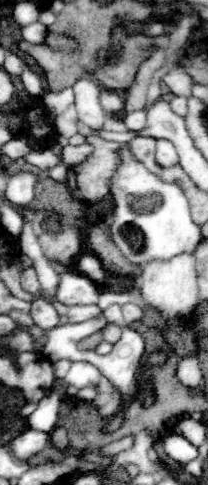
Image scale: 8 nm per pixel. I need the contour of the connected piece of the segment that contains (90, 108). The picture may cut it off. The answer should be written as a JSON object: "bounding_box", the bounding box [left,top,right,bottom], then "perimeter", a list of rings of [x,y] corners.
{"bounding_box":[72,73,106,131],"perimeter":[[[84,73],[76,79],[76,83],[72,85],[74,89],[74,97],[76,97],[76,109],[78,109],[78,119],[88,125],[92,131],[100,131],[106,119],[106,111],[100,105],[100,89],[94,83],[94,79]]]}

